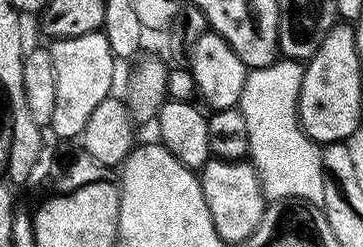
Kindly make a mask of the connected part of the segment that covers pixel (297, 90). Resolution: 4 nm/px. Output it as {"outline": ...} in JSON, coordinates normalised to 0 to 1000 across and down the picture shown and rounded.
{"outline":[[[785,239],[738,275],[691,283],[678,308],[658,441],[680,486],[689,644],[711,692],[736,810],[755,822],[829,810],[868,842],[890,842],[898,733],[890,599],[846,551],[832,522],[832,490],[824,482],[824,401],[840,300],[840,267],[829,251]]]}

